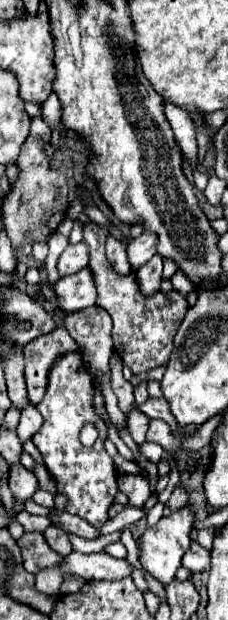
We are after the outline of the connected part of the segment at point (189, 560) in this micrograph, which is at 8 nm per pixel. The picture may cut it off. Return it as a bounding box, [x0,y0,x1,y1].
[183,542,211,572]

